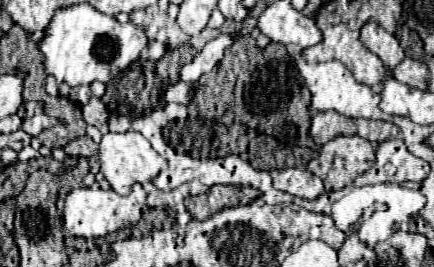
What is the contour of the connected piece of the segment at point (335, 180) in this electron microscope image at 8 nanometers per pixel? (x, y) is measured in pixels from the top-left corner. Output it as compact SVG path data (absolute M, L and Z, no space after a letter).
M352 135L336 137L322 145L318 159L308 163L308 171L318 175L328 191L352 185L352 181L366 173L376 161L376 145Z

